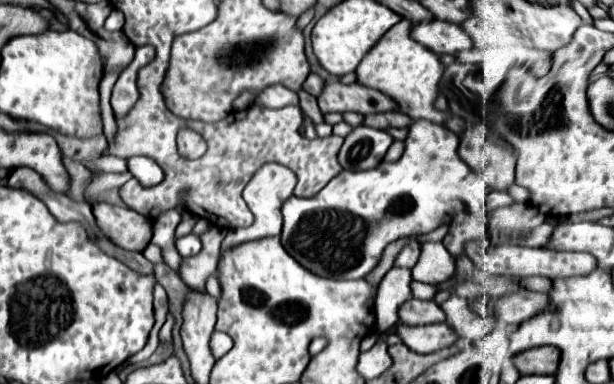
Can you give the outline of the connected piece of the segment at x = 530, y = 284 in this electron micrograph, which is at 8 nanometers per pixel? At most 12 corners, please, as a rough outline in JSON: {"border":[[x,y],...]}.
{"border":[[524,277],[522,287],[530,291],[552,291],[546,277]]}

